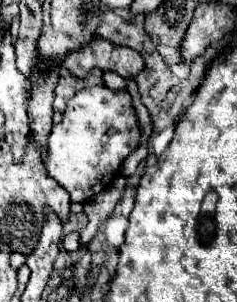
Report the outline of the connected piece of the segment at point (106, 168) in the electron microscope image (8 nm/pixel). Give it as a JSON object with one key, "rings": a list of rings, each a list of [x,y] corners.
{"rings":[[[106,85],[80,89],[68,101],[62,121],[48,135],[46,173],[70,193],[74,203],[86,203],[110,185],[122,161],[140,145],[140,135],[140,123],[126,89],[112,91]]]}

